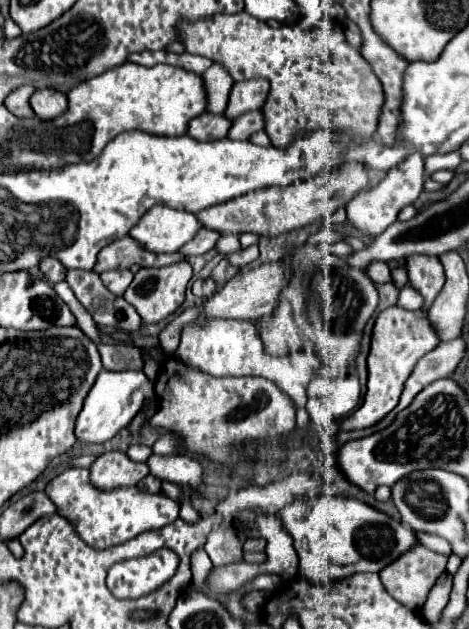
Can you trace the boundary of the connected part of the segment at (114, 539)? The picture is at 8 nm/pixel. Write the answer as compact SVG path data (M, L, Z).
M70 468L52 478L46 486L46 494L58 506L58 514L76 526L82 540L94 548L110 548L122 544L146 530L162 528L178 518L180 504L162 494L146 494L138 488L122 490L98 490L90 484L88 468Z

